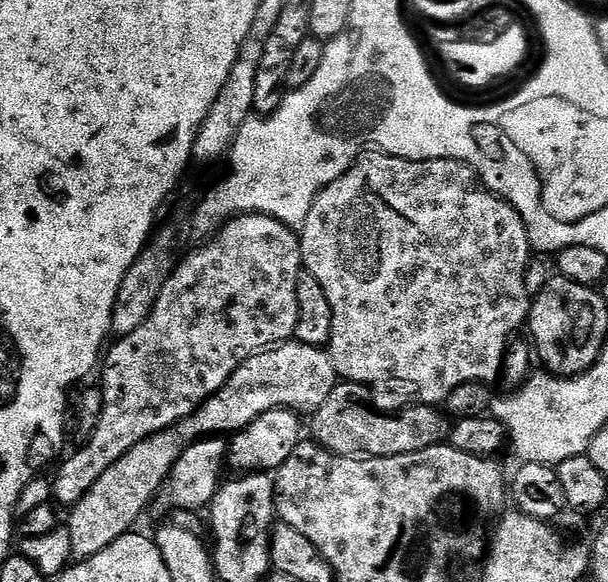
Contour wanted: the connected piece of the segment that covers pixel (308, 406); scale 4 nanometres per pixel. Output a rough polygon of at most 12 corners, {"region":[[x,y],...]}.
{"region":[[286,342],[149,436],[72,505],[73,560],[134,531],[196,440],[276,408],[312,414],[339,377]]}

